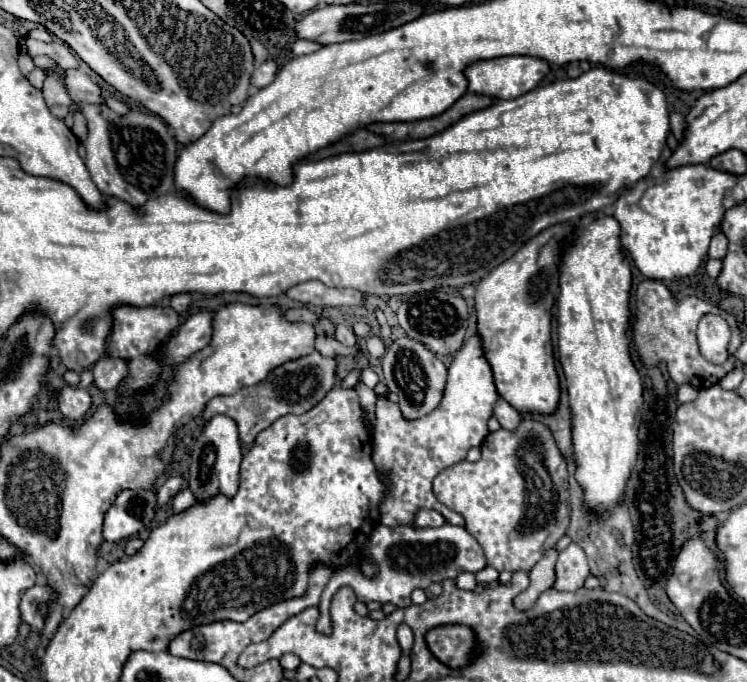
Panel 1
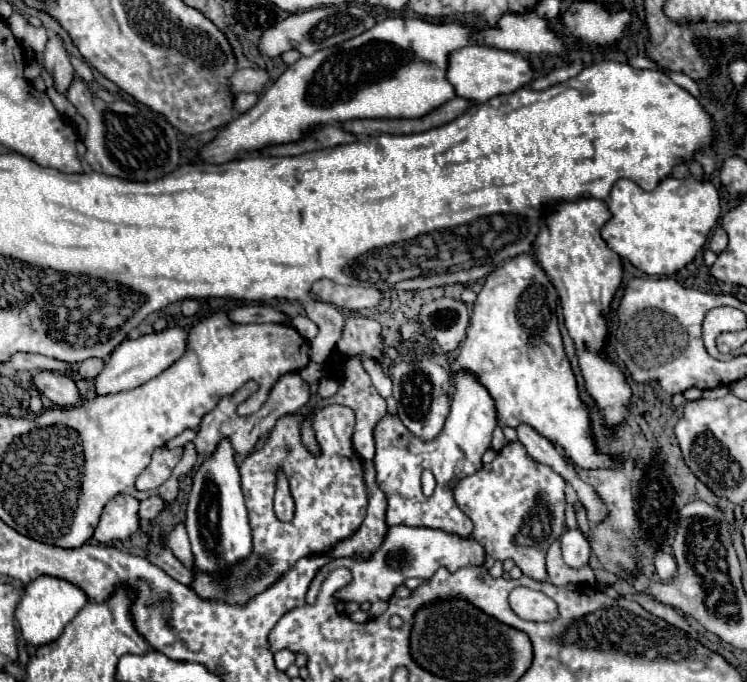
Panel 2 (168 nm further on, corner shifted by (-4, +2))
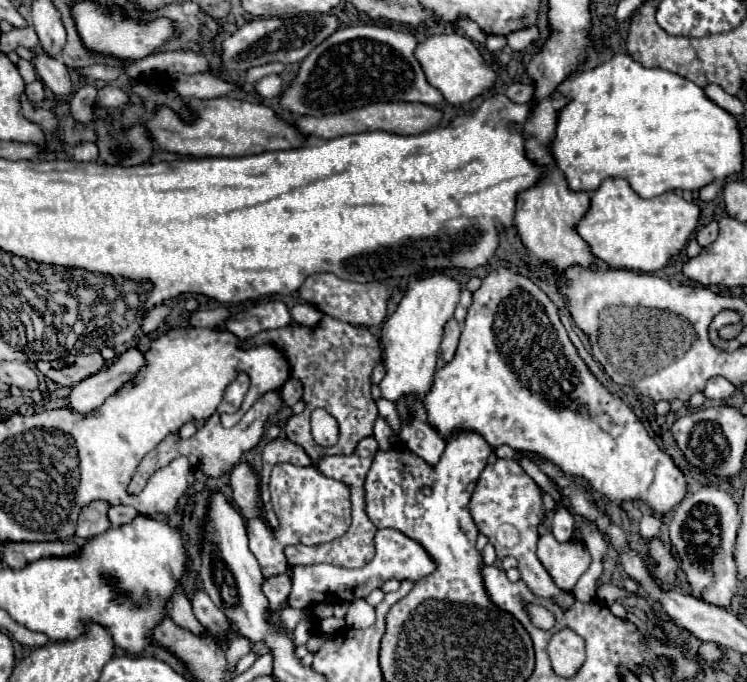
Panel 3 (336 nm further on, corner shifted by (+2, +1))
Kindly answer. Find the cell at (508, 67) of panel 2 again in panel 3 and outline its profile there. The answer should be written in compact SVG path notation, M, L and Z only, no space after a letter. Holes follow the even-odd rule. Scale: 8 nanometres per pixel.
M457 32L429 36L425 42L419 44L419 50L415 50L415 56L421 62L429 84L441 90L445 100L451 104L471 102L473 98L487 92L499 78L499 74L491 68L491 64L485 62L485 58L479 54L473 42Z

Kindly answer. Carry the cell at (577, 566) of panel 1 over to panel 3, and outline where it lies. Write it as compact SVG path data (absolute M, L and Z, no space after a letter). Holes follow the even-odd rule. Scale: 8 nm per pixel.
M557 506L555 516L553 516L553 526L551 526L551 532L557 538L557 542L561 542L561 544L569 542L573 536L573 530L575 530L573 514L565 506Z

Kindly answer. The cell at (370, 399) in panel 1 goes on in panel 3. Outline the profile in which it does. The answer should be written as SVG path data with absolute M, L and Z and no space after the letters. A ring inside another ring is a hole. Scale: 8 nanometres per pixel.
M323 316L321 322L315 326L291 324L283 330L259 332L257 336L241 342L243 348L259 344L279 346L287 354L287 360L291 364L291 376L299 378L305 386L303 400L307 402L307 406L301 414L293 414L289 418L285 434L291 442L299 444L307 452L311 462L317 464L323 456L353 454L363 438L373 436L373 424L379 412L371 396L371 374L373 368L381 362L381 344L365 326L353 326L331 316ZM315 408L325 408L339 422L341 436L339 442L331 448L317 446L311 436L309 416Z

